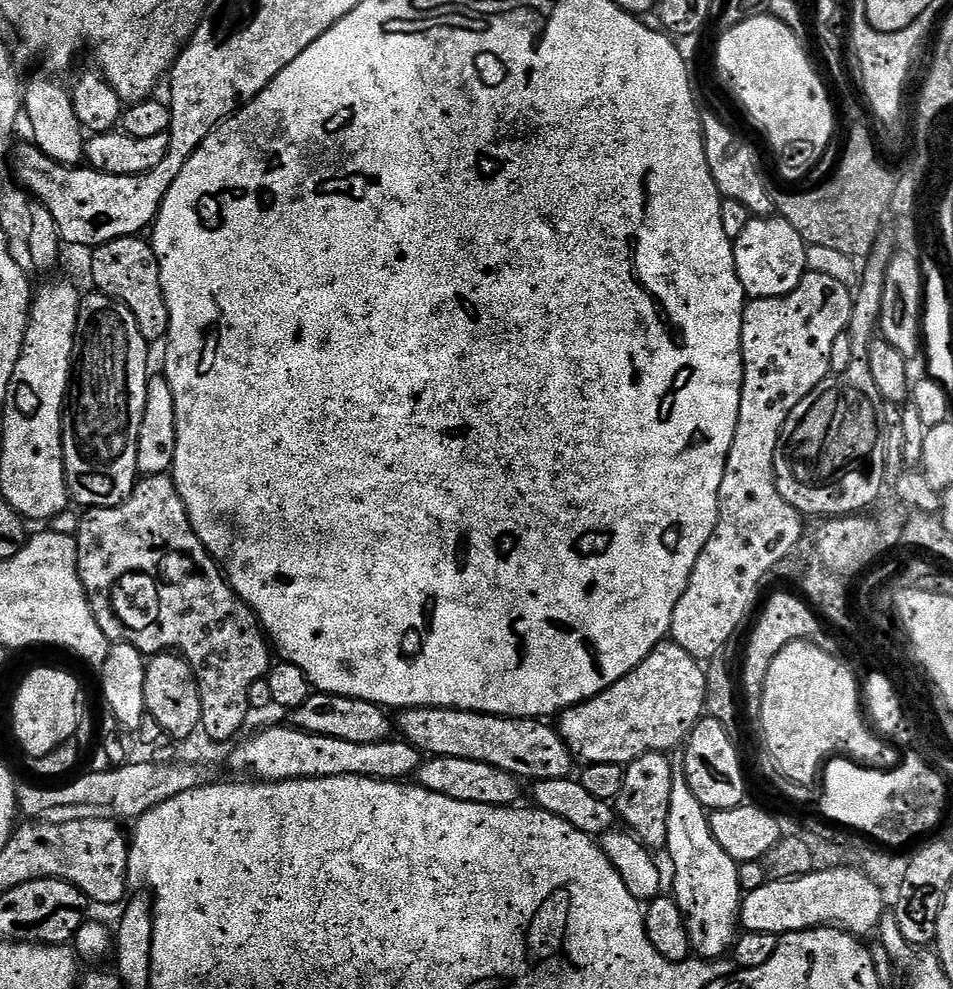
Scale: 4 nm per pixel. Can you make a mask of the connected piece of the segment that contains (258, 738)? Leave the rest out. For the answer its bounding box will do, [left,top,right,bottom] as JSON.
[228,726,422,782]

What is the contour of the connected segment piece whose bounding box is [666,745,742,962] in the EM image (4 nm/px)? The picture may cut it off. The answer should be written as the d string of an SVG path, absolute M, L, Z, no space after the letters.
M683 745L669 753L671 762L670 818L666 818L668 842L666 853L672 859L670 889L676 905L682 910L693 953L701 960L719 961L719 956L727 957L732 951L738 935L740 923L740 864L722 846L712 833L709 809L694 798L686 780L686 754Z

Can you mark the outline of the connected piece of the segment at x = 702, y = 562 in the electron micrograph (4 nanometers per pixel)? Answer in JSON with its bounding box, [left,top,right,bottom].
[670,270,853,662]

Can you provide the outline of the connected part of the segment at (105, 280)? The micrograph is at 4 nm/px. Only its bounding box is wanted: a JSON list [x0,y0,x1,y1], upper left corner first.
[93,236,170,341]

